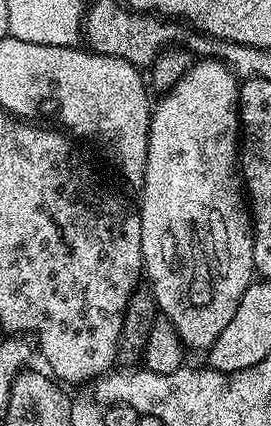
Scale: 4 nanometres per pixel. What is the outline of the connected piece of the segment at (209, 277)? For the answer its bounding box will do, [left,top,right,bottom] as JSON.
[140,59,255,351]

